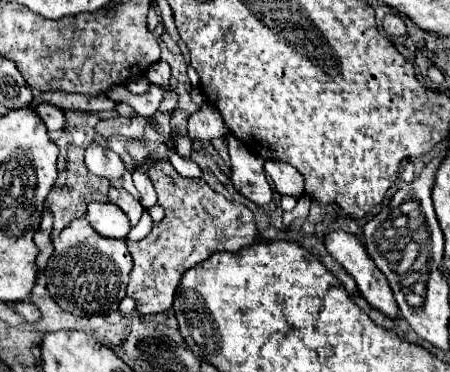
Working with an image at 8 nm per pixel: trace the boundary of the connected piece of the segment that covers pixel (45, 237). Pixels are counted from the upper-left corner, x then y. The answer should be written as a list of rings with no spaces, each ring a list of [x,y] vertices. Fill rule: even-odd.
[[[47,208],[45,214],[43,214],[43,220],[41,220],[41,226],[35,234],[35,244],[39,248],[39,256],[37,256],[37,266],[39,270],[45,268],[47,260],[51,258],[53,254],[53,240],[51,240],[51,230],[53,230],[53,212]]]

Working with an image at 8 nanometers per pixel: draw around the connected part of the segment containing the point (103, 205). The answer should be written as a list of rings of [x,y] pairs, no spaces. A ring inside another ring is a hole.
[[[91,202],[87,220],[105,238],[125,238],[131,230],[127,214],[111,202]]]

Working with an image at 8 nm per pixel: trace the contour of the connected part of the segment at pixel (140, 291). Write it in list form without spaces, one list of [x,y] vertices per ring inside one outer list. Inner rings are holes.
[[[131,140],[127,152],[133,158],[135,168],[147,170],[149,180],[157,190],[157,204],[165,210],[165,218],[153,224],[151,234],[147,234],[137,244],[129,244],[133,256],[131,282],[127,286],[127,296],[137,302],[137,312],[143,316],[165,312],[173,306],[175,290],[181,276],[207,260],[215,252],[237,252],[255,242],[255,220],[253,212],[235,200],[227,200],[223,194],[211,190],[211,186],[201,178],[177,176],[175,168],[161,158],[153,158],[141,140]]]

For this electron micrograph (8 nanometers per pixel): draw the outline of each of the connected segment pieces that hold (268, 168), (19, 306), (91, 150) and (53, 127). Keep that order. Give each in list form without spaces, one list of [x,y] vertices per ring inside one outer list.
[[[266,160],[264,169],[273,180],[274,186],[281,196],[301,196],[303,178],[293,170],[293,167],[280,160]]]
[[[30,302],[8,303],[8,305],[13,307],[14,311],[24,316],[28,322],[33,323],[41,318],[41,314],[37,307]]]
[[[91,144],[85,150],[85,164],[93,174],[103,176],[111,182],[121,180],[121,176],[125,172],[125,166],[123,166],[121,158],[115,152],[111,152],[109,148],[103,148],[99,144]]]
[[[41,102],[37,106],[37,114],[41,116],[41,120],[45,120],[49,132],[63,130],[63,126],[65,126],[65,110],[63,108],[47,104],[47,102]]]

